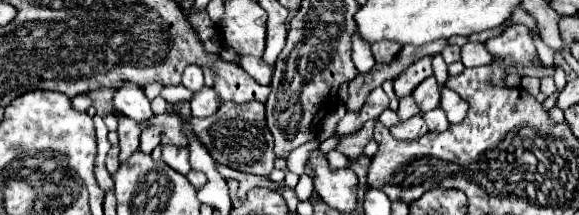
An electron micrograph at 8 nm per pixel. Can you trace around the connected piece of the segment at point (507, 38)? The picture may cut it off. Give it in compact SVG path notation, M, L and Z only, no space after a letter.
M520 24L510 26L502 34L486 40L484 46L494 58L498 58L498 56L512 58L518 70L534 66L534 58L538 56L532 36L530 36L530 30Z

